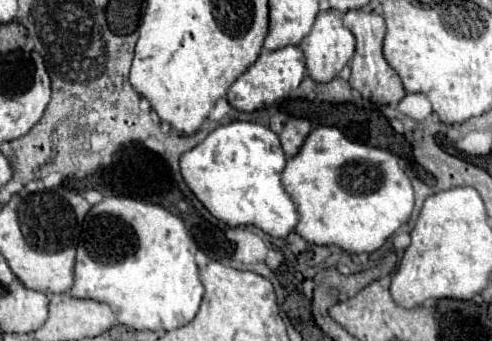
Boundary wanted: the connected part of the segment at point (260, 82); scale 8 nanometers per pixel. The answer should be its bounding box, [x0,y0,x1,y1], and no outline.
[227,45,305,113]

